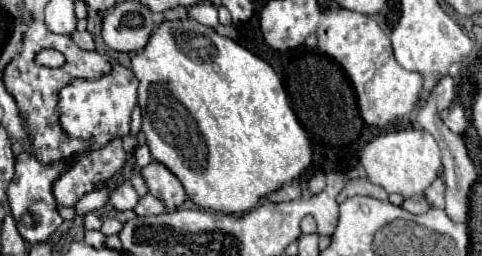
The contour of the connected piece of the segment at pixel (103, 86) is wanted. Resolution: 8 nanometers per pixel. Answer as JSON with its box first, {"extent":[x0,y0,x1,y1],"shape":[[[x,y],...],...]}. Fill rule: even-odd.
{"extent":[58,64,138,150],"shape":[[[112,64],[112,70],[98,80],[72,78],[58,92],[58,114],[60,126],[70,138],[82,138],[88,142],[90,150],[104,148],[114,138],[124,138],[130,134],[130,114],[136,106],[138,78],[130,68],[122,64]]]}

